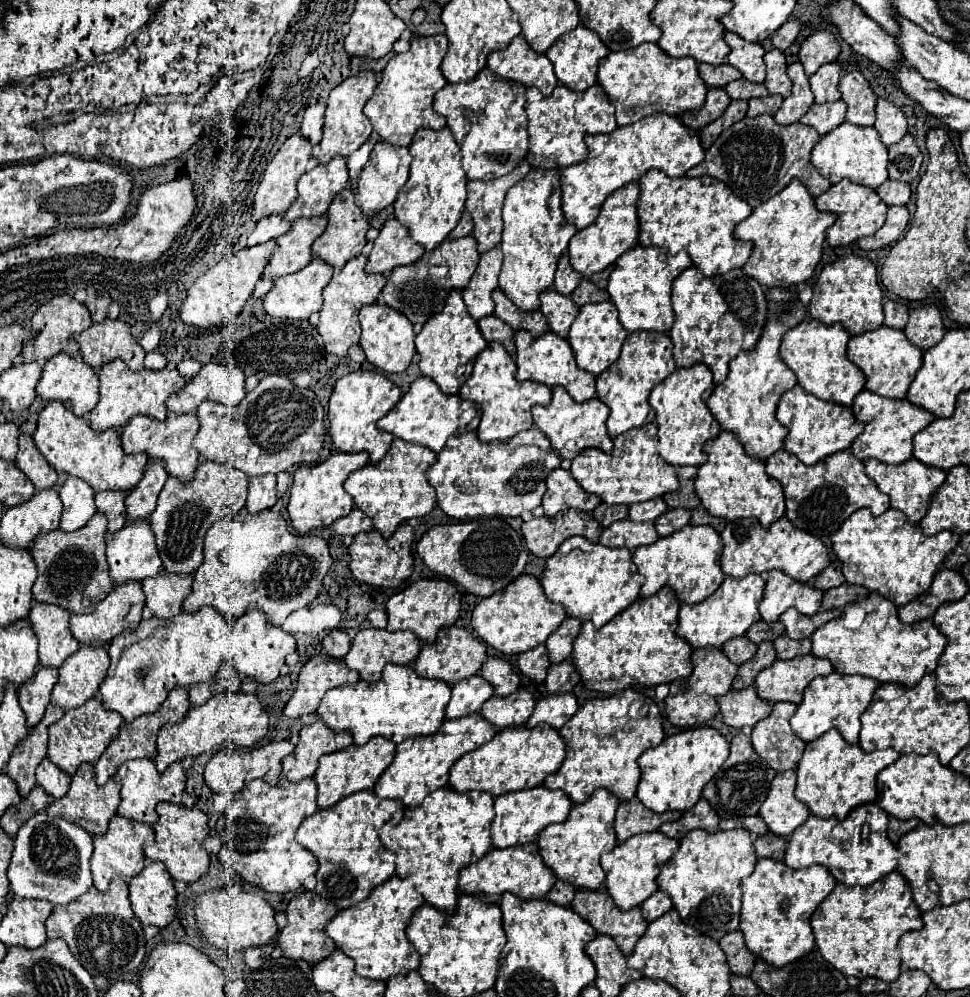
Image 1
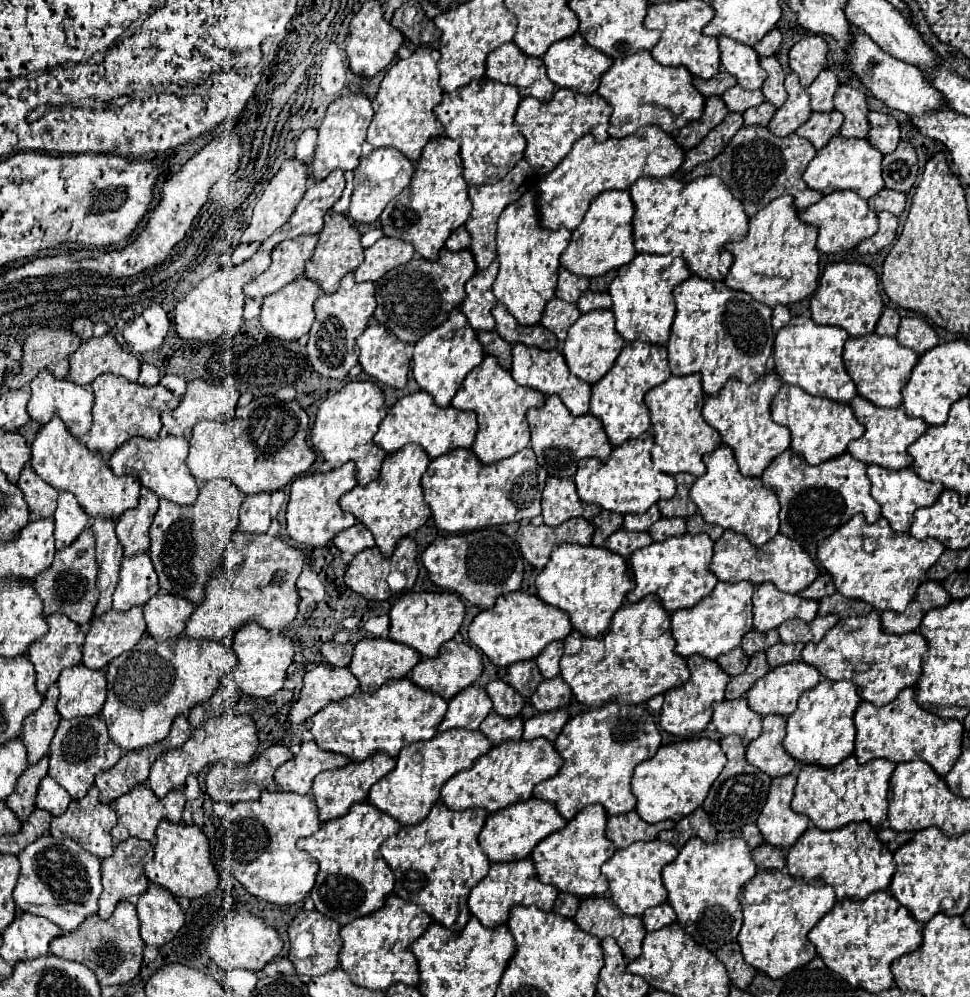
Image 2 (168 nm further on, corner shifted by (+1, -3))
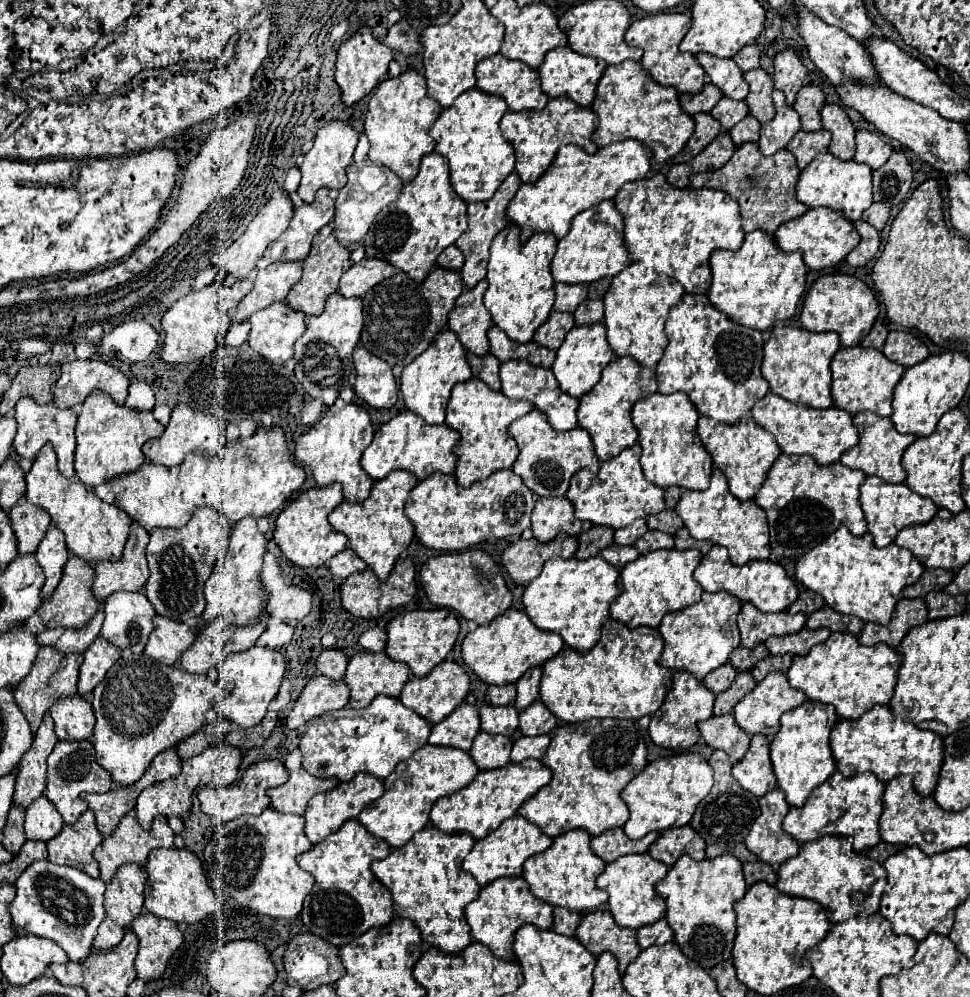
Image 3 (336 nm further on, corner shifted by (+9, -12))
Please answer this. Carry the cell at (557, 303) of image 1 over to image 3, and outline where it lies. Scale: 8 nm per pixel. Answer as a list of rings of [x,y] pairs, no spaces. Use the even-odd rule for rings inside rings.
[[[550,312],[550,318],[536,330],[534,334],[534,342],[550,348],[550,350],[558,350],[560,344],[564,342],[564,336],[570,332],[570,328],[574,326],[574,316],[566,314],[566,312]]]

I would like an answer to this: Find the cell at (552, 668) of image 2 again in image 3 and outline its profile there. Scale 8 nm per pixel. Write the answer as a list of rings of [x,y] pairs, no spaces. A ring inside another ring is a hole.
[[[540,666],[538,668],[530,668],[518,682],[516,682],[516,702],[514,706],[518,710],[524,710],[528,708],[536,698],[538,698],[538,688],[540,688],[540,676],[542,676],[542,670]]]

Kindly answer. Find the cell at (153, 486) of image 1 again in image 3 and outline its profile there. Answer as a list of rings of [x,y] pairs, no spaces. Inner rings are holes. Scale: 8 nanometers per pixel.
[[[132,524],[130,538],[124,546],[122,560],[118,562],[100,562],[96,564],[96,580],[92,592],[96,600],[106,602],[108,596],[120,590],[142,590],[150,576],[146,562],[146,544],[148,534],[138,524]]]

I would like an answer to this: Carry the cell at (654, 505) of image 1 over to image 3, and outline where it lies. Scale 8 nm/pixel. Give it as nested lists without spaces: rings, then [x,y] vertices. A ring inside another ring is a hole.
[[[638,518],[638,520],[634,520],[634,524],[616,530],[614,532],[614,542],[620,544],[620,546],[632,546],[640,536],[644,536],[646,530],[648,530],[646,520],[644,518]]]

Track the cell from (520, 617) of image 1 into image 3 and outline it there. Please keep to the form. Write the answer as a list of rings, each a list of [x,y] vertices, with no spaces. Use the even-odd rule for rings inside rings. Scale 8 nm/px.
[[[510,608],[502,616],[498,616],[492,624],[478,626],[464,638],[462,660],[482,682],[504,686],[516,682],[528,668],[546,664],[562,648],[564,640],[558,634],[536,628],[532,620],[526,616],[526,612]]]

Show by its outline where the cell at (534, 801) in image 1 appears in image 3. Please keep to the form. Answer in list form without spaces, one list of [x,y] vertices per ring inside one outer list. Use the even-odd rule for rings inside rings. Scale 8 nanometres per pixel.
[[[512,816],[504,820],[500,828],[490,832],[484,840],[476,842],[472,852],[464,860],[466,872],[470,872],[480,886],[490,884],[494,878],[510,878],[510,876],[520,876],[522,874],[522,864],[534,854],[544,852],[552,844],[552,838],[546,836],[538,826],[530,824],[522,816]]]

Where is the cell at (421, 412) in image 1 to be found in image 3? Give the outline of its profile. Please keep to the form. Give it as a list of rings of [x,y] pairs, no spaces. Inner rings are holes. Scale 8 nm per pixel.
[[[402,412],[384,426],[380,426],[374,432],[372,444],[364,450],[364,456],[360,460],[362,470],[372,480],[382,480],[394,470],[406,470],[414,474],[418,480],[424,480],[426,476],[434,472],[442,474],[454,474],[456,468],[456,454],[452,452],[460,440],[460,434],[448,428],[446,424],[430,426],[426,424],[418,414],[414,412]]]

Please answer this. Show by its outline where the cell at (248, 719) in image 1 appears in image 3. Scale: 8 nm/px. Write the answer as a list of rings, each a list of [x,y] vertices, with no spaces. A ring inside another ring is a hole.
[[[212,746],[206,748],[200,756],[188,758],[182,762],[182,772],[178,778],[172,780],[164,780],[160,784],[154,784],[150,788],[146,788],[140,796],[138,796],[138,804],[136,804],[136,820],[142,824],[142,828],[150,830],[152,820],[156,816],[184,816],[190,812],[190,798],[192,792],[200,786],[216,786],[216,788],[228,788],[230,784],[236,782],[238,778],[238,766],[242,762],[242,754],[238,748],[234,746]]]

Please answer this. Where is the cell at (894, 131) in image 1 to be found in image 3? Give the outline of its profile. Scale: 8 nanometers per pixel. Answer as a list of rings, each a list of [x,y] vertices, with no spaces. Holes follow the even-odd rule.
[[[868,130],[856,132],[856,156],[854,156],[856,162],[864,162],[872,170],[876,170],[890,158],[892,152],[894,152],[892,144],[878,132]]]

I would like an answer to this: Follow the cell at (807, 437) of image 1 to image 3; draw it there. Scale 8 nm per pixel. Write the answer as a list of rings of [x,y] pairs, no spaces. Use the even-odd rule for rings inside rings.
[[[768,392],[758,404],[752,408],[752,418],[768,432],[774,434],[780,450],[784,454],[810,454],[814,460],[818,460],[820,466],[840,460],[842,452],[848,448],[854,448],[858,444],[858,430],[852,424],[852,416],[840,408],[826,408],[816,410],[804,404],[788,402],[780,398],[778,394]]]

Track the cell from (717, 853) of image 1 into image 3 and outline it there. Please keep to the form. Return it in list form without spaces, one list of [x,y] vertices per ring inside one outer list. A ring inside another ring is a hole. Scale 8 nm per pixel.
[[[722,854],[712,860],[696,862],[690,856],[682,856],[668,870],[666,878],[656,884],[656,892],[668,906],[666,920],[674,930],[674,942],[690,960],[698,962],[704,970],[730,960],[736,938],[736,914],[732,906],[746,894],[742,864],[738,858]]]

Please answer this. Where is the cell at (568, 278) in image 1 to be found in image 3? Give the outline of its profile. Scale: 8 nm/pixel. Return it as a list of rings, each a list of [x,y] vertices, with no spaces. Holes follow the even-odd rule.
[[[556,284],[556,302],[554,310],[558,312],[574,312],[582,300],[588,296],[586,284]]]

